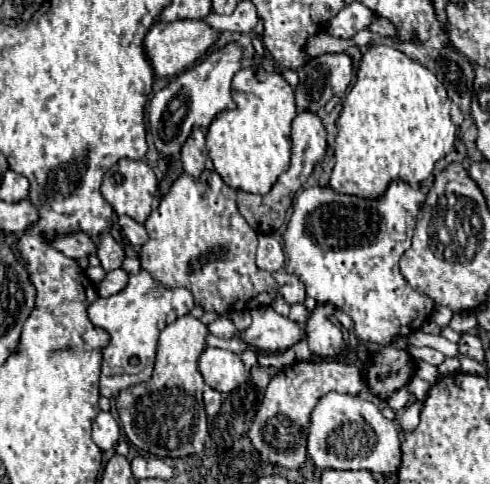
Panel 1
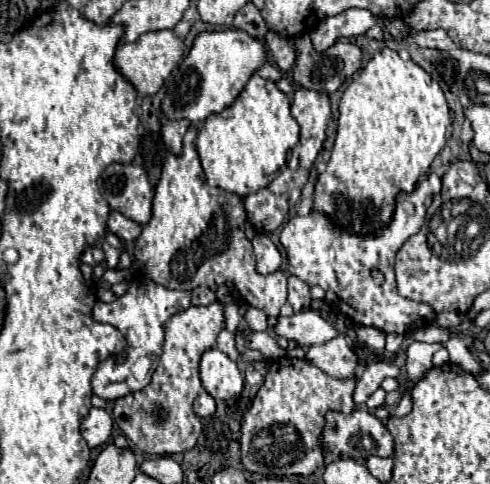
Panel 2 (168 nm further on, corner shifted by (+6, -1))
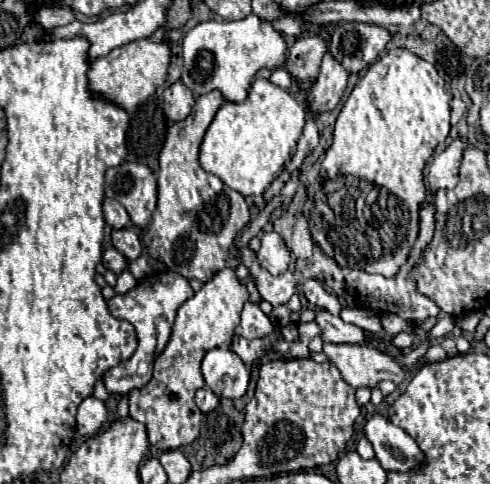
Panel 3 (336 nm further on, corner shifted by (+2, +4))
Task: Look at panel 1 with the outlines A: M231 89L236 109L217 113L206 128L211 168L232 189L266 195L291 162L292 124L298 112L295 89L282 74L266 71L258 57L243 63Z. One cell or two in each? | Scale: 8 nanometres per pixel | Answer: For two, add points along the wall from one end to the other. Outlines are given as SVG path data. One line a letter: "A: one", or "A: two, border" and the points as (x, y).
A: one

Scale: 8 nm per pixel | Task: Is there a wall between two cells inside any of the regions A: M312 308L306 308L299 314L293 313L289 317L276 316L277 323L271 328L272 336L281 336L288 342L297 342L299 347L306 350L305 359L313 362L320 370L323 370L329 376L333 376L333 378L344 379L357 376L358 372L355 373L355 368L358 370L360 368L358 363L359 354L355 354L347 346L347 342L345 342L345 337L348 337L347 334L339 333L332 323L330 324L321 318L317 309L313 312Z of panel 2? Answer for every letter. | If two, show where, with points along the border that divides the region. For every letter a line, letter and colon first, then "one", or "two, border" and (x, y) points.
A: two, border (340, 333), (320, 343), (309, 345), (305, 349)

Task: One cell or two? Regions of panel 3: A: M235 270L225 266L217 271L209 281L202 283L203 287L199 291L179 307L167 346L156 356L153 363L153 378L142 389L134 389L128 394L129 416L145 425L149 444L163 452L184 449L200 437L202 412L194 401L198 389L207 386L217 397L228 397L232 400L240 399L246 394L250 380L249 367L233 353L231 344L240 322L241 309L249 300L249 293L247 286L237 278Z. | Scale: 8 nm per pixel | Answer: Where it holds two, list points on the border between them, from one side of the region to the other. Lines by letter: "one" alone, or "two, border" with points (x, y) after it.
A: two, border (230, 347), (218, 345), (211, 348), (202, 357), (200, 372), (205, 385)

